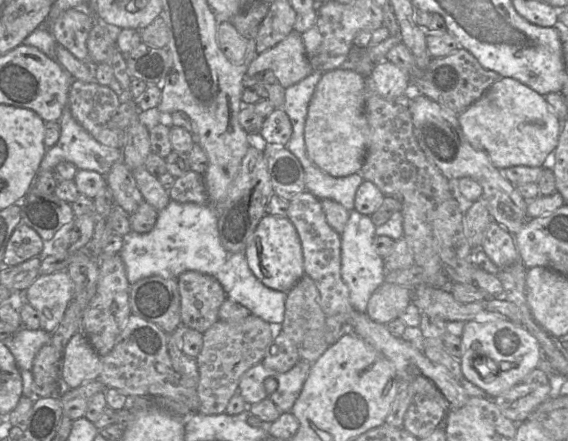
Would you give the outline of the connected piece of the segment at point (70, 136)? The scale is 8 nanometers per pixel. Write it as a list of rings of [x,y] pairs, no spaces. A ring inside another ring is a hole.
[[[68,104],[63,109],[58,122],[60,125],[59,140],[55,145],[46,149],[40,163],[39,171],[52,171],[52,169],[60,162],[69,161],[73,163],[78,170],[95,171],[106,176],[114,163],[123,161],[122,149],[107,147],[99,143],[74,119]]]

